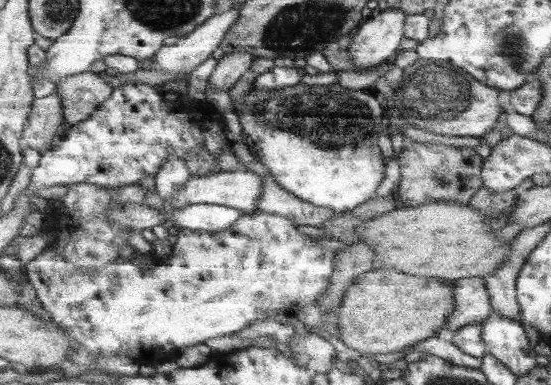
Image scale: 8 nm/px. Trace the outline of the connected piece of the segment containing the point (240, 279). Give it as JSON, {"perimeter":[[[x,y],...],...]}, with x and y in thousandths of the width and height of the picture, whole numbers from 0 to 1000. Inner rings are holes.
{"perimeter":[[[466,545],[445,556],[423,590],[397,605],[330,595],[321,610],[323,629],[312,642],[312,660],[307,670],[299,681],[290,678],[281,696],[274,699],[252,696],[234,673],[221,668],[216,668],[209,683],[192,686],[191,694],[152,699],[123,678],[103,649],[96,649],[94,636],[87,636],[67,670],[42,691],[42,706],[56,730],[56,740],[64,751],[64,769],[76,790],[76,797],[93,816],[93,834],[103,839],[111,852],[118,852],[120,865],[132,886],[151,894],[172,927],[201,930],[209,922],[234,919],[247,932],[252,930],[254,914],[279,914],[281,925],[289,925],[289,914],[292,919],[310,919],[310,914],[323,914],[327,904],[338,899],[368,894],[381,878],[397,878],[399,873],[423,870],[425,862],[437,862],[441,852],[448,852],[452,842],[465,831],[477,834],[494,826],[497,831],[501,816],[510,813],[521,821],[521,831],[528,823],[537,826],[543,805],[550,805],[561,792],[577,792],[579,779],[586,779],[584,769],[592,748],[599,743],[599,722],[608,701],[606,675],[615,655],[604,655],[597,647],[588,649],[574,634],[574,623],[543,603],[537,587],[546,584],[525,566]]]}

